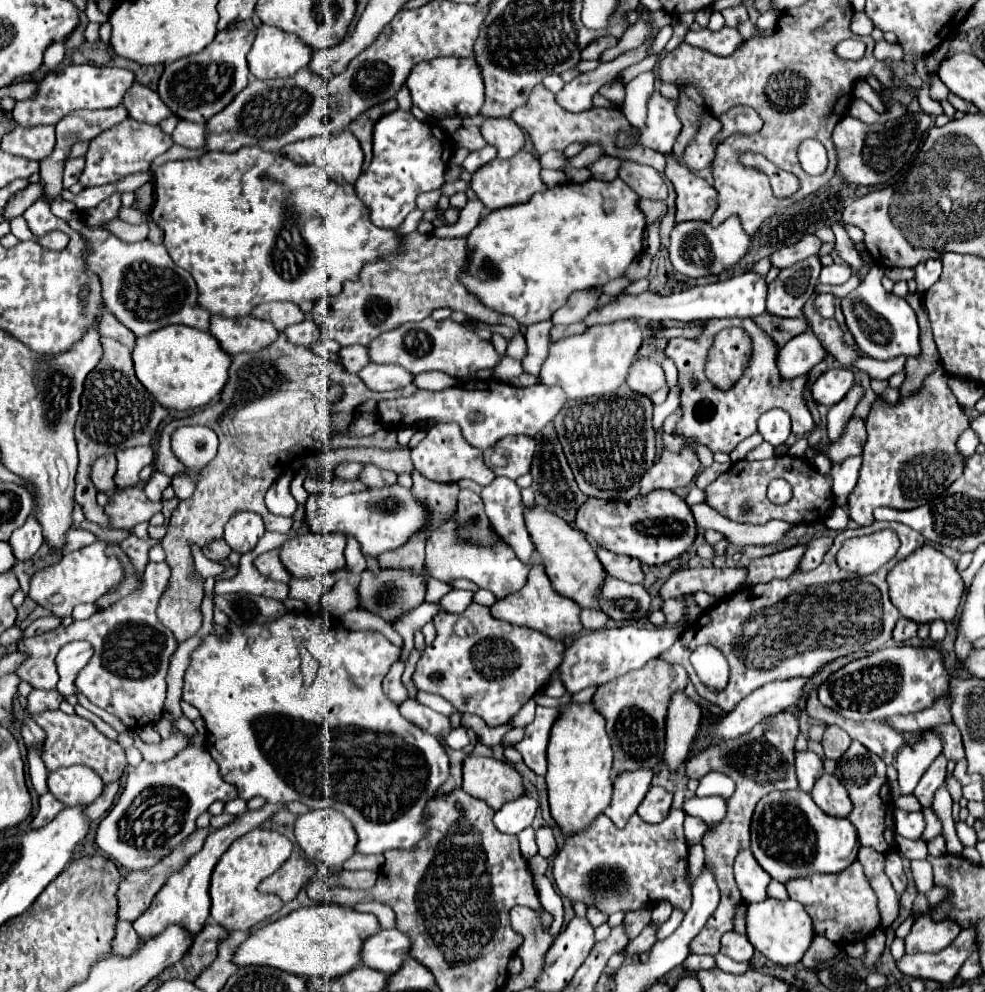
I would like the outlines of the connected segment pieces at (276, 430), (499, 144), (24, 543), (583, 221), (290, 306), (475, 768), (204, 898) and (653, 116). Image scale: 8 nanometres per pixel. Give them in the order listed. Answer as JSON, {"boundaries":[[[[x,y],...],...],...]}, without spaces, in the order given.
{"boundaries":[[[[279,333],[277,341],[257,353],[237,353],[229,369],[229,381],[219,401],[209,409],[201,409],[191,417],[165,425],[153,443],[157,453],[157,471],[169,477],[179,477],[187,473],[187,467],[171,451],[173,431],[181,425],[205,425],[211,427],[219,437],[217,457],[197,473],[193,495],[187,501],[181,501],[173,511],[167,525],[167,535],[161,539],[161,547],[167,555],[165,563],[171,567],[171,579],[159,601],[157,617],[167,629],[171,629],[177,643],[193,637],[203,625],[203,581],[189,579],[193,571],[193,545],[205,549],[213,541],[223,539],[227,521],[239,511],[253,511],[261,515],[267,531],[291,531],[293,519],[271,515],[265,509],[263,499],[275,479],[289,469],[289,459],[293,465],[293,461],[299,459],[307,449],[317,451],[321,447],[309,445],[307,441],[311,435],[311,419],[319,417],[323,411],[323,403],[317,407],[313,395],[303,385],[305,375],[309,373],[317,373],[317,353],[307,347],[293,345],[283,333]]],[[[513,119],[507,121],[483,121],[481,125],[483,139],[497,149],[497,157],[511,159],[525,145],[525,133]]],[[[33,515],[25,521],[21,529],[13,531],[9,545],[13,547],[13,555],[17,561],[27,561],[37,553],[37,549],[43,545],[43,533]]],[[[619,177],[615,181],[597,181],[597,179],[589,179],[585,183],[565,183],[565,185],[557,185],[551,187],[547,191],[535,193],[527,203],[517,203],[511,207],[501,207],[495,209],[491,213],[487,213],[479,225],[465,237],[467,239],[467,249],[469,249],[469,257],[467,257],[467,265],[465,269],[459,273],[459,283],[471,293],[475,295],[487,309],[493,309],[497,313],[503,315],[511,315],[521,327],[529,327],[535,325],[539,321],[547,321],[553,317],[553,313],[565,305],[569,293],[577,291],[577,289],[585,289],[585,287],[595,287],[595,285],[605,285],[607,281],[623,275],[627,271],[627,267],[633,263],[633,259],[643,255],[643,233],[645,233],[645,215],[639,207],[639,195]]],[[[281,301],[261,303],[261,305],[257,305],[257,309],[253,309],[251,315],[271,321],[275,325],[275,329],[279,329],[279,331],[287,329],[293,323],[301,323],[305,319],[305,315],[301,313],[299,305],[295,305],[295,303],[281,303]]],[[[467,755],[465,761],[463,761],[463,789],[473,797],[483,799],[495,811],[501,809],[501,805],[505,805],[509,801],[515,801],[521,795],[525,795],[523,777],[511,765],[507,765],[503,761],[497,761],[497,759],[475,757],[475,755]]],[[[265,803],[261,809],[257,811],[245,811],[243,815],[235,817],[235,821],[227,823],[225,827],[209,833],[209,837],[205,839],[203,843],[203,849],[199,853],[195,853],[183,869],[175,871],[167,883],[161,887],[161,891],[153,897],[153,903],[151,907],[133,923],[133,927],[137,929],[137,933],[149,941],[151,937],[155,937],[155,933],[161,933],[161,929],[165,929],[167,925],[171,923],[181,923],[185,925],[185,929],[189,929],[191,933],[199,933],[209,917],[209,873],[213,871],[213,865],[217,863],[217,859],[221,857],[221,853],[225,853],[225,849],[241,835],[245,835],[247,831],[263,825],[265,821],[269,821],[277,811],[285,809],[283,803],[275,803],[275,805],[269,805]]],[[[653,93],[649,99],[649,113],[647,113],[647,127],[637,129],[639,131],[639,143],[645,147],[651,147],[659,153],[669,153],[675,137],[681,129],[679,119],[675,117],[677,103],[661,97],[661,93]]]]}

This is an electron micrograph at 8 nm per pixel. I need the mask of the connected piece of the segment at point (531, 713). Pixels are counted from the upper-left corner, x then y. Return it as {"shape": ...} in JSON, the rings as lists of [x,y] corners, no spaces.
{"shape":[[[534,698],[528,701],[508,722],[512,727],[522,727],[525,728],[529,723],[531,723],[535,716],[536,703]]]}

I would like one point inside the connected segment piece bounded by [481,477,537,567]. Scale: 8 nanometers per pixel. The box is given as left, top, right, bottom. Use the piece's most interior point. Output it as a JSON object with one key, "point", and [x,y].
{"point":[503,505]}

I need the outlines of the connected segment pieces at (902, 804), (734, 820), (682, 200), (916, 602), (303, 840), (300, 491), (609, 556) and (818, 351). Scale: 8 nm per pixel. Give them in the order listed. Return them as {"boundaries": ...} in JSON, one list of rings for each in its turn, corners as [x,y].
{"boundaries":[[[[915,795],[899,797],[899,799],[895,801],[895,807],[897,807],[897,809],[901,809],[901,811],[921,811],[921,809],[923,809],[923,807],[921,807],[921,803],[919,803],[919,799],[917,799]]],[[[779,713],[775,717],[769,717],[767,721],[757,723],[749,733],[735,737],[735,739],[725,739],[719,741],[717,745],[709,745],[701,753],[697,751],[689,761],[687,761],[687,775],[689,779],[701,779],[711,771],[719,771],[729,775],[737,789],[729,797],[729,809],[727,817],[713,833],[705,833],[703,845],[705,845],[705,863],[713,867],[717,885],[721,891],[721,903],[711,915],[711,919],[705,923],[701,933],[691,941],[691,953],[707,953],[707,955],[717,955],[719,953],[719,939],[723,933],[733,929],[733,915],[735,909],[743,903],[741,895],[737,893],[737,885],[733,881],[733,859],[739,853],[739,849],[749,847],[749,823],[753,809],[765,793],[771,791],[787,791],[797,787],[797,777],[795,777],[795,739],[799,733],[799,723],[791,713]]],[[[667,157],[665,175],[677,191],[677,221],[711,221],[717,211],[717,191],[673,157]]],[[[923,545],[909,557],[899,561],[887,575],[889,597],[899,613],[917,623],[931,623],[935,619],[951,621],[957,615],[965,587],[955,563],[935,547]]],[[[329,807],[301,815],[295,821],[295,839],[297,839],[297,845],[305,851],[305,855],[309,855],[309,859],[323,861],[333,869],[341,869],[341,865],[353,855],[353,849],[357,843],[357,835],[353,833],[351,821],[343,813]]],[[[297,473],[294,475],[293,481],[290,485],[291,494],[295,498],[298,505],[305,505],[306,500],[309,496],[309,494],[303,487],[304,480],[305,475],[303,475],[303,473]]],[[[595,545],[595,551],[597,551],[597,557],[601,561],[601,565],[605,567],[607,575],[615,577],[615,579],[621,579],[621,581],[627,581],[627,583],[643,583],[643,569],[641,569],[641,563],[633,557],[627,557],[627,555],[615,555],[615,553],[609,553],[607,549],[601,549]]],[[[805,331],[779,349],[777,369],[783,379],[795,379],[807,375],[811,367],[817,365],[823,357],[825,357],[825,347],[811,331]]]]}

